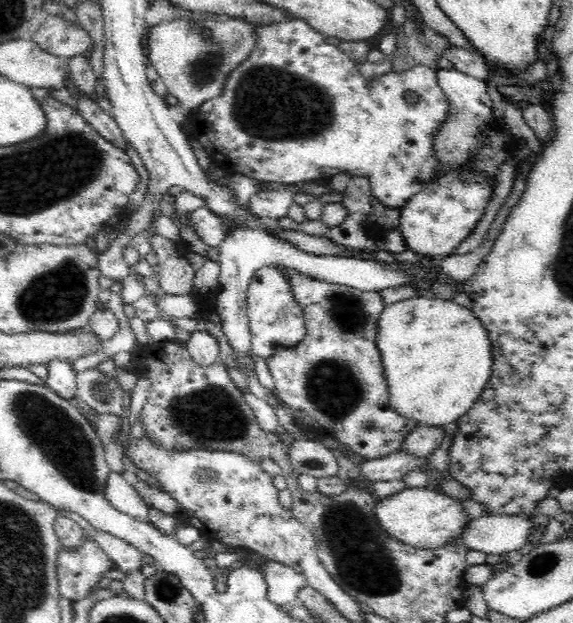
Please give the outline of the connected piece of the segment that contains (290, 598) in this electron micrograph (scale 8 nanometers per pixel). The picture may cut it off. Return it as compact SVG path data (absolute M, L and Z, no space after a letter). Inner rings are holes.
M267 561L261 566L268 587L267 597L275 606L298 603L299 592L308 584L306 576L281 562Z

